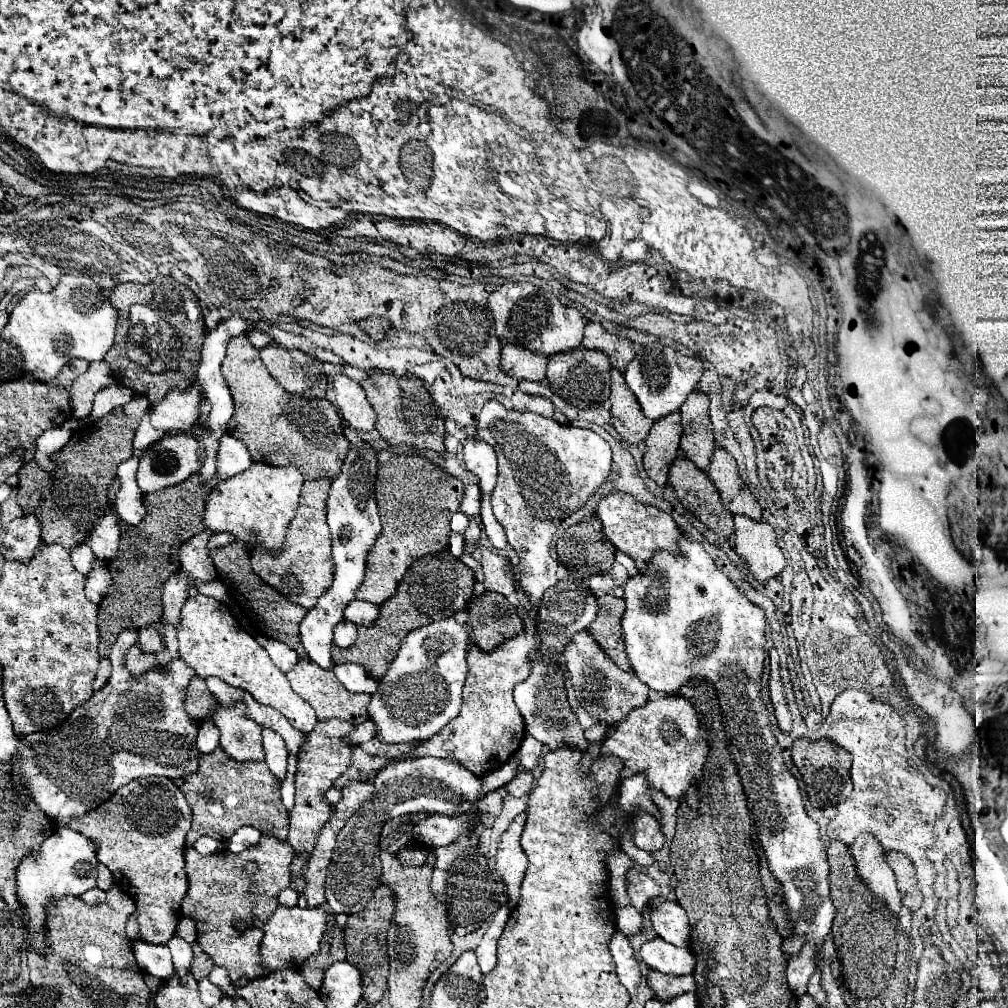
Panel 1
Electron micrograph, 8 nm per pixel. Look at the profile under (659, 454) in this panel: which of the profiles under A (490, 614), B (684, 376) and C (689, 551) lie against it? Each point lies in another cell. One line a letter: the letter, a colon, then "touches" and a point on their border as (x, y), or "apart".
A: apart
B: touches (667, 415)
C: apart

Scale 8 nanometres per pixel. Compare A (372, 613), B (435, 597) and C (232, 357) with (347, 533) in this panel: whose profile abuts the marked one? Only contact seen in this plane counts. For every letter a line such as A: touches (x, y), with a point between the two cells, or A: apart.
A: touches (345, 607)
B: touches (352, 663)
C: touches (343, 463)

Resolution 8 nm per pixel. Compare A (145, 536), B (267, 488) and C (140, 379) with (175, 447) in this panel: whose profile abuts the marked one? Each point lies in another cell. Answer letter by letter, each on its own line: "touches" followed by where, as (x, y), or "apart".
A: touches (167, 486)
B: apart
C: apart

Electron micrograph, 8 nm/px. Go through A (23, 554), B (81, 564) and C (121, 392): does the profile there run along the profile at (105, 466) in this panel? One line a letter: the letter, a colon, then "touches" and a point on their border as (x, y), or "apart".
A: touches (40, 521)
B: touches (77, 545)
C: touches (129, 401)

